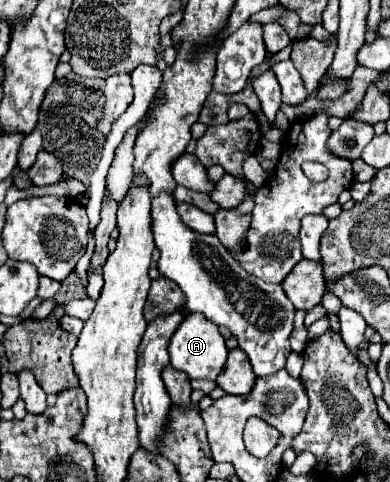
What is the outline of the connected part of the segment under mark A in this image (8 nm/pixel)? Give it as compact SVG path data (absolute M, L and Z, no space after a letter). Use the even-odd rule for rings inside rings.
M185 313L181 325L177 327L169 343L171 365L179 371L185 371L191 379L215 381L227 361L227 353L229 349L225 345L225 337L219 333L219 327L213 321L201 317L201 313Z

